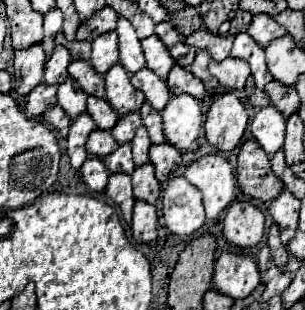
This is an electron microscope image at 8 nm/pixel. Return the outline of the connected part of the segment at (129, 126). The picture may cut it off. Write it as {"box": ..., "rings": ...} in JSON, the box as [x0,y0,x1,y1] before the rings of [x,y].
{"box":[113,112,141,144],"rings":[[[133,112],[133,116],[123,116],[117,122],[117,128],[113,128],[113,138],[117,140],[117,144],[127,144],[133,140],[137,128],[141,126],[141,116],[139,112]]]}

